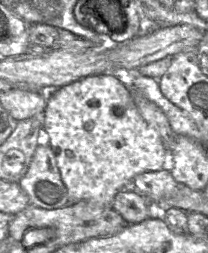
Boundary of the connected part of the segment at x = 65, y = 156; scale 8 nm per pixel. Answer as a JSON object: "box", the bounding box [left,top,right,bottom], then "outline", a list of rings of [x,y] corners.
{"box":[43,73,170,207],"outline":[[[103,73],[99,75],[90,75],[77,81],[66,84],[54,91],[48,96],[46,108],[44,110],[43,137],[44,141],[51,147],[57,160],[62,181],[67,189],[71,202],[89,201],[102,206],[112,207],[112,202],[118,192],[128,188],[135,176],[147,171],[159,171],[168,167],[170,152],[162,141],[158,132],[152,128],[141,116],[134,100],[131,90],[125,85],[125,77],[117,73]]]}

